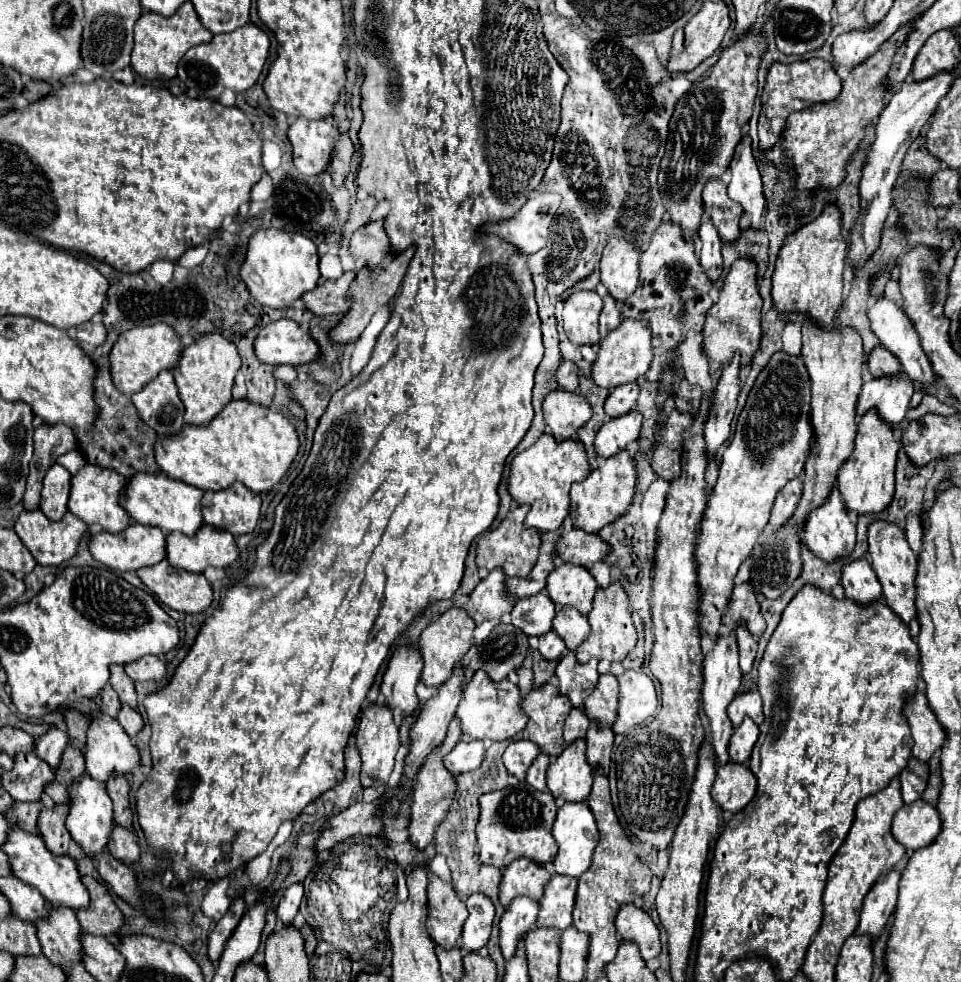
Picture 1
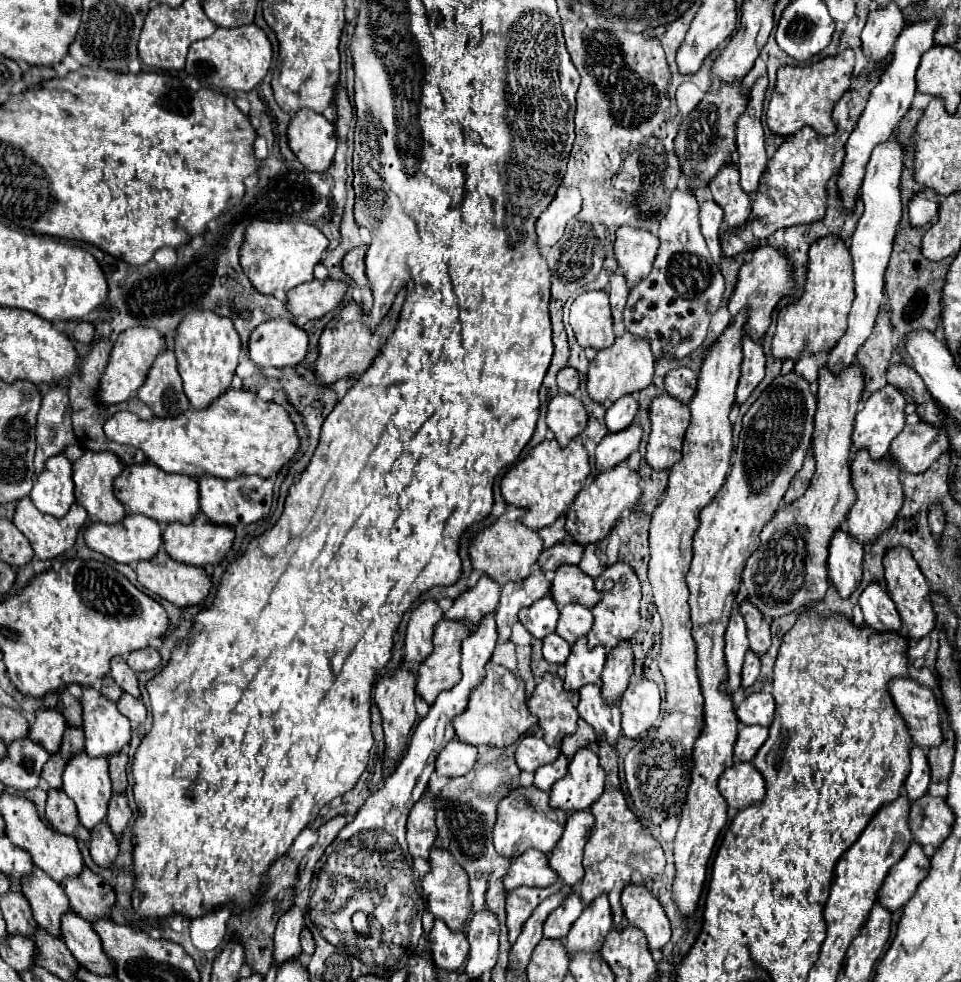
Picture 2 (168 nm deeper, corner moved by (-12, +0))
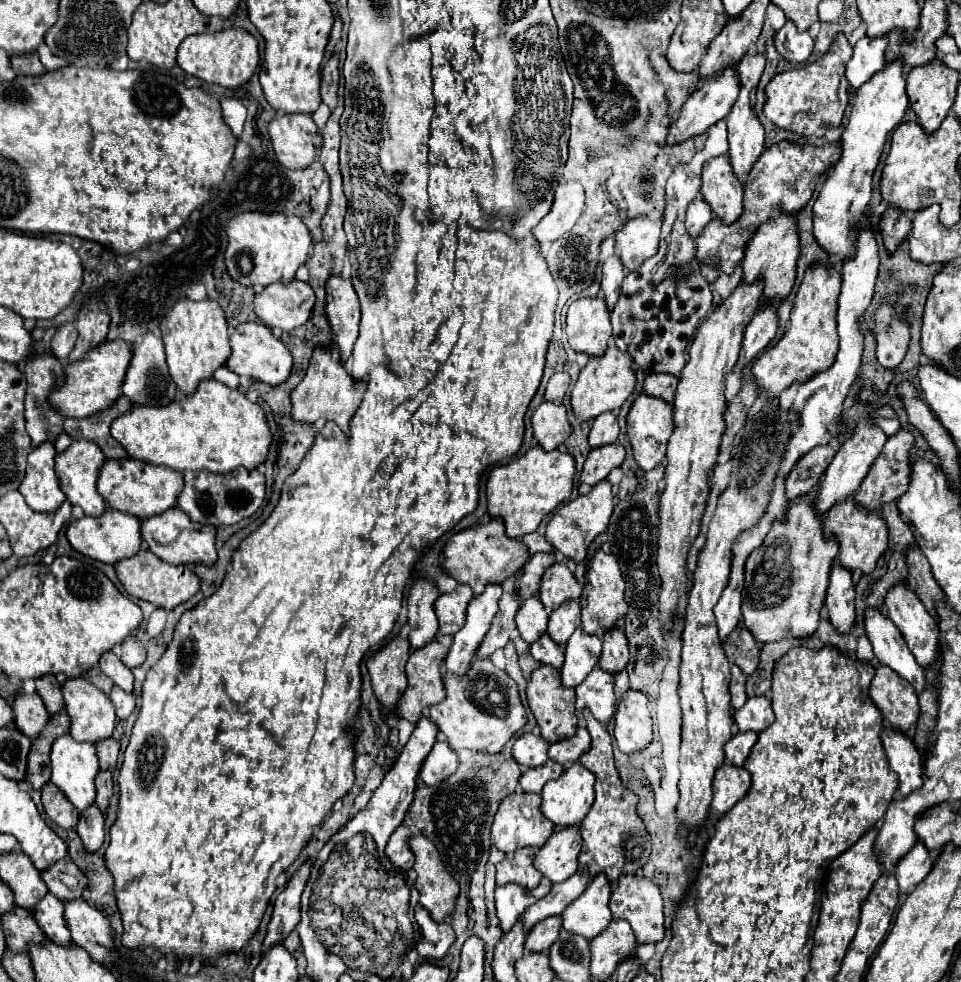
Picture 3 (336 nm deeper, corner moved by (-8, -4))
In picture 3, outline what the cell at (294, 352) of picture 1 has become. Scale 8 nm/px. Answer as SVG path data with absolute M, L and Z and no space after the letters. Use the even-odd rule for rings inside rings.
M247 321L235 327L231 335L231 355L225 361L227 369L231 369L237 375L247 375L255 381L263 381L267 385L279 385L289 377L291 365L293 365L293 357L289 349L277 337L273 337L269 327L257 321Z

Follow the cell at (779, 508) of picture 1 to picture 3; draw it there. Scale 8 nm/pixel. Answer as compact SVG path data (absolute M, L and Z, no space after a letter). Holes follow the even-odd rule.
M829 445L813 447L807 455L803 455L795 463L793 471L789 473L789 477L785 481L787 499L797 501L799 497L813 491L813 487L819 483L823 471L827 469L827 463L831 463L833 457L835 457L835 449L831 449Z

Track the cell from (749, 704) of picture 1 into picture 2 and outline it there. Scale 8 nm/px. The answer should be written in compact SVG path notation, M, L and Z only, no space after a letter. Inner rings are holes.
M751 693L739 707L737 717L743 725L765 725L769 727L775 715L775 699L771 693Z

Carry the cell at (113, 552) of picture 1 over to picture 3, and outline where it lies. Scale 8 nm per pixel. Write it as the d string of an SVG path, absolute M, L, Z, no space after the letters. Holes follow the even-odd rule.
M107 509L103 511L103 515L99 517L81 517L77 521L71 521L65 535L71 543L71 547L75 551L79 551L81 555L85 557L91 557L91 559L97 559L97 561L103 561L103 563L117 563L119 559L125 559L125 557L131 557L139 551L141 547L141 533L139 533L139 519L133 517L133 515L125 515L121 511L113 511L113 509Z

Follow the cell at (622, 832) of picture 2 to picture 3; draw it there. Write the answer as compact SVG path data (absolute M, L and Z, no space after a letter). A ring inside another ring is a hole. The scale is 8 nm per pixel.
M581 711L581 715L591 735L591 749L585 755L581 755L579 763L589 771L593 771L597 781L595 781L595 801L579 827L579 833L583 837L583 849L579 853L579 869L587 867L591 875L605 873L609 881L615 881L621 873L635 873L639 867L645 865L651 853L651 841L645 831L643 819L637 815L637 795L623 785L619 771L615 769L613 745L607 727L597 719L593 719L589 711Z

